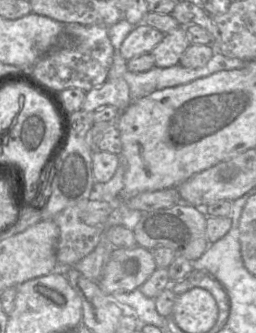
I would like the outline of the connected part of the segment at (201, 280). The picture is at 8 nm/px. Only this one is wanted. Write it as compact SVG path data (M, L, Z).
M193 269L184 279L173 282L170 288L176 296L179 296L192 288L207 290L215 299L218 314L228 315L230 312L230 299L226 289L211 274L206 271Z

